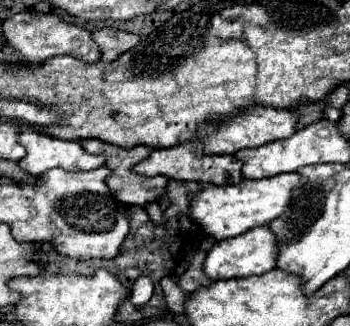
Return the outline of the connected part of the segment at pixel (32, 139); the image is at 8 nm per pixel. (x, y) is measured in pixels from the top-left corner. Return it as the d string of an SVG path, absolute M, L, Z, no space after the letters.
M32 129L20 131L18 141L26 149L26 157L20 159L18 165L34 177L54 167L68 171L90 171L104 165L104 157L86 153L80 141L62 141Z

